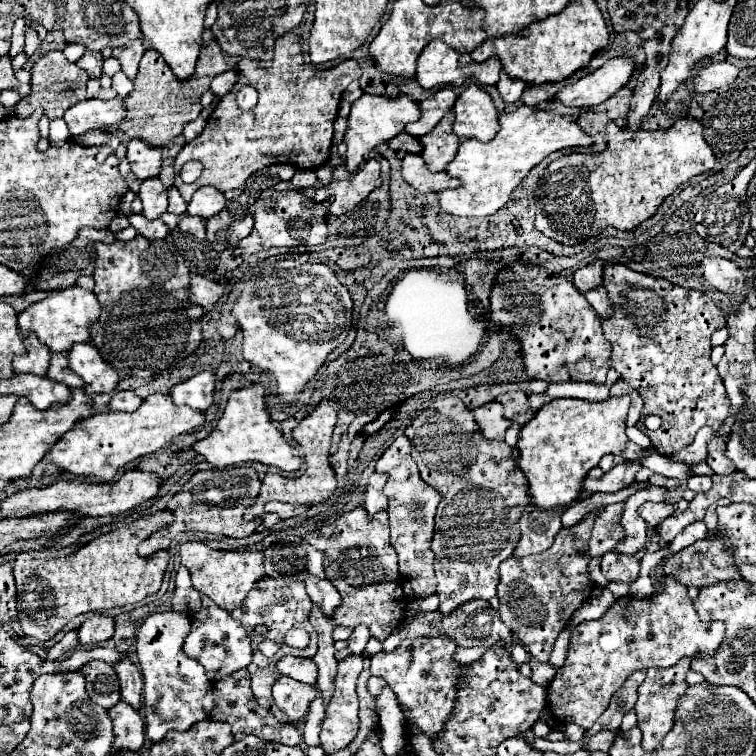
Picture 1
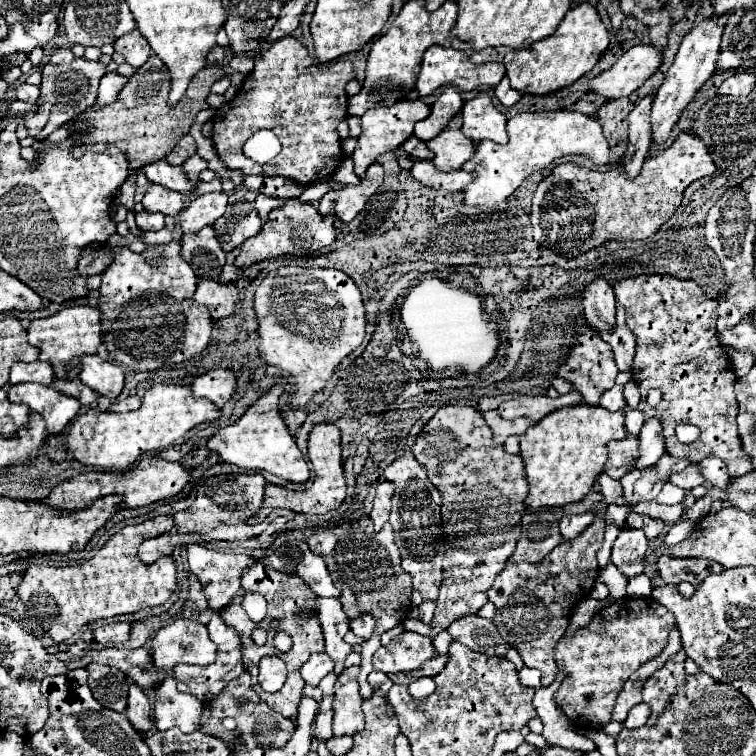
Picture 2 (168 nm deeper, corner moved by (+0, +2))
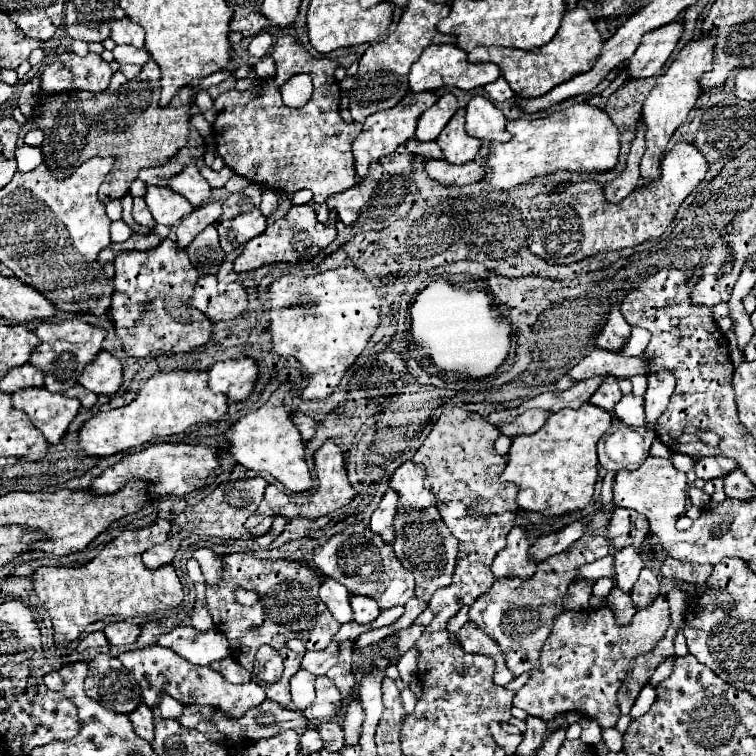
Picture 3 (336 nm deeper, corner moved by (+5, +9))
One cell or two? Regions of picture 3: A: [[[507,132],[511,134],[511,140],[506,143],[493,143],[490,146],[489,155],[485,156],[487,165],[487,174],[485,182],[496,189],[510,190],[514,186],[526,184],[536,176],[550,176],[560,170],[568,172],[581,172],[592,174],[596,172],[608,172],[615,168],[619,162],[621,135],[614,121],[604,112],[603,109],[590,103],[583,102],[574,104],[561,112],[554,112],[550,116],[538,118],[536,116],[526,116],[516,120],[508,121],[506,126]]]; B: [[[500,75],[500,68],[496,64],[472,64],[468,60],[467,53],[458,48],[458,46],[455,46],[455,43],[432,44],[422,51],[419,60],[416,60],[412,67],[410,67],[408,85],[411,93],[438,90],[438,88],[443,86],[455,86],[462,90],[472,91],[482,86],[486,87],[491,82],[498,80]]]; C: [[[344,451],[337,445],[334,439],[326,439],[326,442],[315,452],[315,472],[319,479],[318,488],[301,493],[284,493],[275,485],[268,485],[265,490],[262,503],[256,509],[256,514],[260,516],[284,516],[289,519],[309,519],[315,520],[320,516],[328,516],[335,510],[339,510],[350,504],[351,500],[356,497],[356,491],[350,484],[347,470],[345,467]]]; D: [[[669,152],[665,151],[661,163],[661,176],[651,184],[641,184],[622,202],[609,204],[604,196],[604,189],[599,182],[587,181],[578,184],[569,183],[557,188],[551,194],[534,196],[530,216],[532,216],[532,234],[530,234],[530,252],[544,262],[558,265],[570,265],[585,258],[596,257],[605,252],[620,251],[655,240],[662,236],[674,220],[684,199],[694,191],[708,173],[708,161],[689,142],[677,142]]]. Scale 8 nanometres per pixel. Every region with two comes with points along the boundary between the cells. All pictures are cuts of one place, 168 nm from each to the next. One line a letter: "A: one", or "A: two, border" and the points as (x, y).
A: one
B: one
C: one
D: one

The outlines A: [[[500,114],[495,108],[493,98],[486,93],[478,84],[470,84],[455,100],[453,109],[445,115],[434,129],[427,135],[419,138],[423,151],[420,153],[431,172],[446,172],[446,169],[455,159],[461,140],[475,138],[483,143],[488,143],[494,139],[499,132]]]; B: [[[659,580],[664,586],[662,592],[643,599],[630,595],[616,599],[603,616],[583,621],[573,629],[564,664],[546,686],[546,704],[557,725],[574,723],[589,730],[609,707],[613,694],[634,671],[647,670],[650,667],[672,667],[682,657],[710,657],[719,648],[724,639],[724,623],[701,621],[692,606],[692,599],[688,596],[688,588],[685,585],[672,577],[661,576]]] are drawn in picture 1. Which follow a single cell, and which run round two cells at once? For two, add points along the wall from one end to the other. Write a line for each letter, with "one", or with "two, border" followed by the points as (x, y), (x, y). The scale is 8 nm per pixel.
A: two, border (452, 110), (454, 115), (452, 130), (461, 139)
B: one

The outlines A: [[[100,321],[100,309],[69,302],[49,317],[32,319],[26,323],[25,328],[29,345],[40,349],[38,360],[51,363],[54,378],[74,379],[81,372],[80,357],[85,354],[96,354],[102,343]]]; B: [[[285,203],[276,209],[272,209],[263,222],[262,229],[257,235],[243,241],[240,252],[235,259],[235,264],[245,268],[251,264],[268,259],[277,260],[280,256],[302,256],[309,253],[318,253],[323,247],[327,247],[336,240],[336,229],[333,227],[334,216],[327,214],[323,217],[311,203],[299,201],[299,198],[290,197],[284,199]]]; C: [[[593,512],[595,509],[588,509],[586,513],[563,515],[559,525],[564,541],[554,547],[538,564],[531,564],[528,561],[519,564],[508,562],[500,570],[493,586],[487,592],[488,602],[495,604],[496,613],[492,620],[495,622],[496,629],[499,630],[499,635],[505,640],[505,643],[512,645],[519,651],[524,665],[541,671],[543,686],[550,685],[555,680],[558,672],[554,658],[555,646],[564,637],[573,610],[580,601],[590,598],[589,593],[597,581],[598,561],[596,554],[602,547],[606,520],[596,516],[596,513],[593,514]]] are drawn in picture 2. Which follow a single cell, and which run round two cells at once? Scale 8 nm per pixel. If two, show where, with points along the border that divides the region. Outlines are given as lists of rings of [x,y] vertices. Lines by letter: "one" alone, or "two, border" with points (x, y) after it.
A: one
B: one
C: two, border (596, 516), (579, 534), (564, 540)

